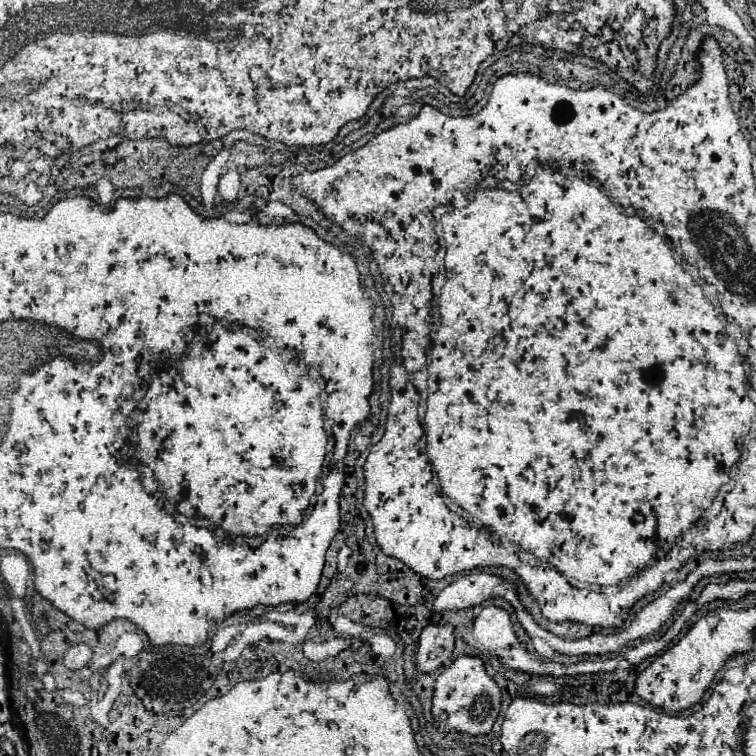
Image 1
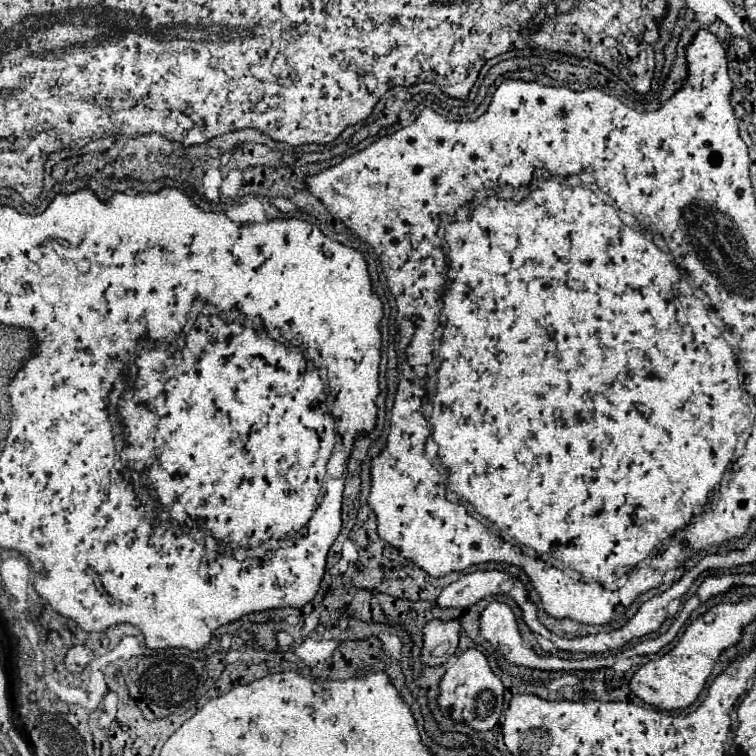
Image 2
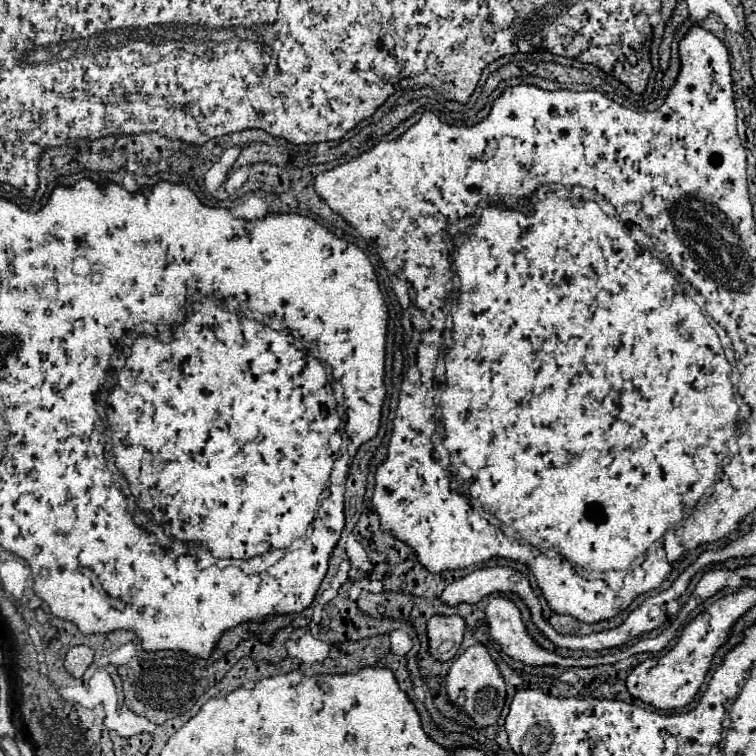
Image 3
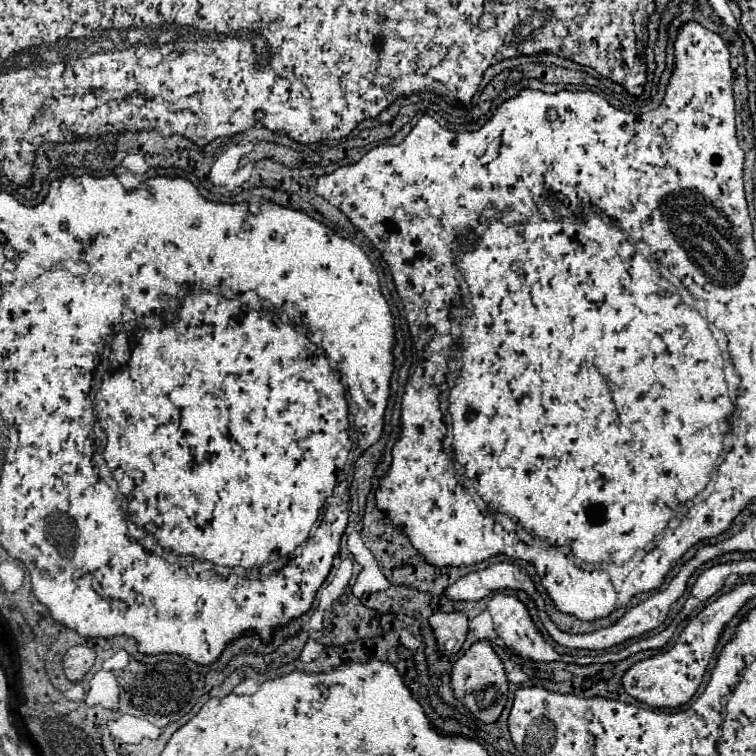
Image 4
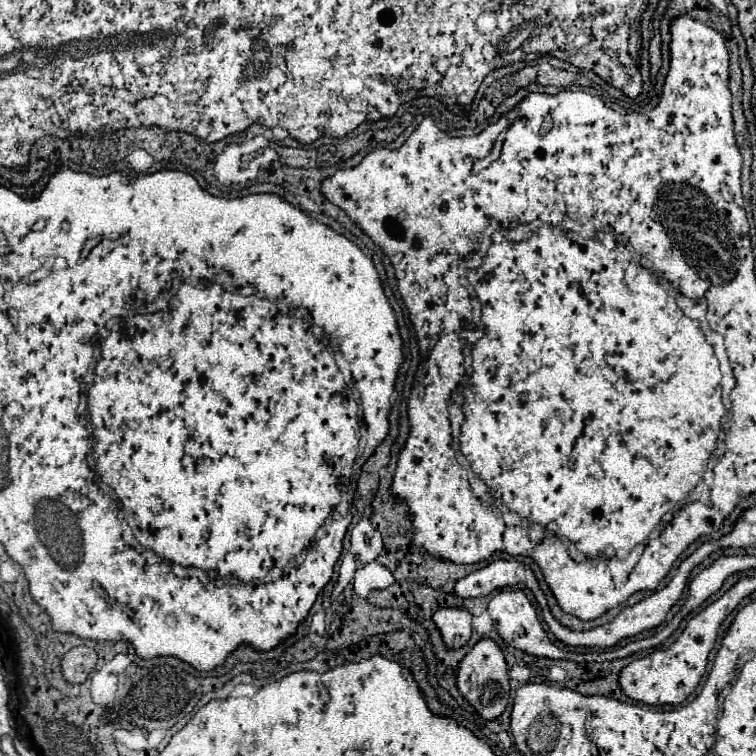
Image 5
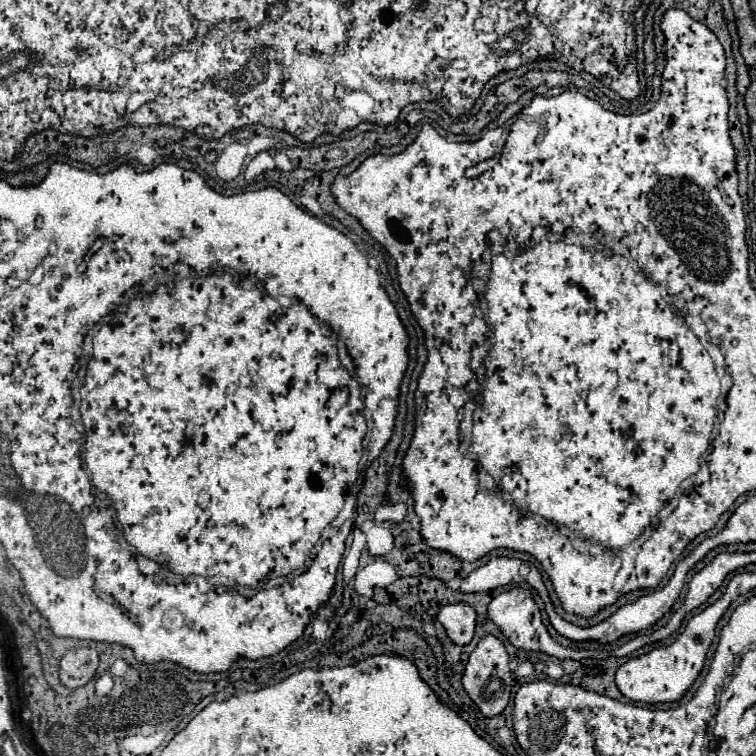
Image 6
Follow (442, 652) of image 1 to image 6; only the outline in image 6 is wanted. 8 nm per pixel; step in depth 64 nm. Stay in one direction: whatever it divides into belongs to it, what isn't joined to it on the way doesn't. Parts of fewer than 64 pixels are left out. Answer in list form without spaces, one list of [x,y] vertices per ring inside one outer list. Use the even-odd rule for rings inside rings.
[[[470,604],[442,606],[436,618],[446,628],[446,634],[454,644],[464,646],[472,640],[476,628],[476,612]]]

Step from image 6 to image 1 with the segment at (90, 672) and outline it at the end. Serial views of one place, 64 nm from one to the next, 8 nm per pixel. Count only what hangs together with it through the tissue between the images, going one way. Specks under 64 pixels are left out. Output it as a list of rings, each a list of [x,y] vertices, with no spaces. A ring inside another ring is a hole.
[[[74,644],[68,648],[66,656],[64,656],[64,664],[70,668],[70,670],[80,670],[84,668],[92,658],[92,650],[90,646],[86,644]]]

